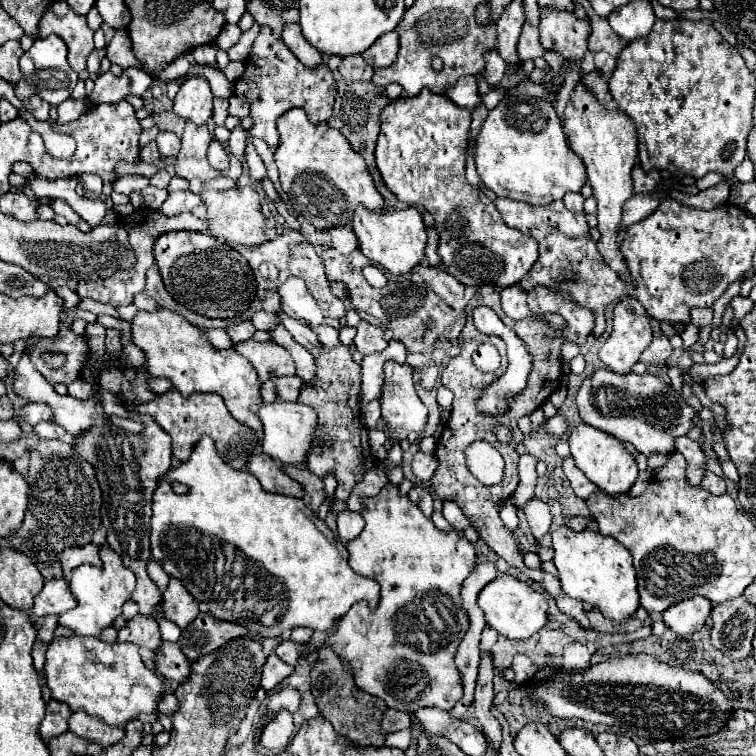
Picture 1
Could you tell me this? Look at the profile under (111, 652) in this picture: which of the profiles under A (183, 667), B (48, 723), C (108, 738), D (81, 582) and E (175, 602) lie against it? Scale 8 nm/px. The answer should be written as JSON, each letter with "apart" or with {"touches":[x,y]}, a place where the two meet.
{"A":{"touches":[160,675]},"B":{"touches":[64,704]},"C":{"touches":[98,718]},"D":{"touches":[86,636]},"E":"apart"}

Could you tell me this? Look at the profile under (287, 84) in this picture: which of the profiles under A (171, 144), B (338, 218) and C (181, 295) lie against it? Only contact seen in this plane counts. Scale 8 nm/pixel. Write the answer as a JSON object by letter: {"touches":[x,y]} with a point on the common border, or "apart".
{"A":"apart","B":{"touches":[304,114]},"C":"apart"}

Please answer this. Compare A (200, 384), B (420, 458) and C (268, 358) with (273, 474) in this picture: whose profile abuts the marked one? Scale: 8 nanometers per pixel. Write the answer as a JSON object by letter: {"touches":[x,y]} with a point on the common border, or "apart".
{"A":"apart","B":"apart","C":"apart"}

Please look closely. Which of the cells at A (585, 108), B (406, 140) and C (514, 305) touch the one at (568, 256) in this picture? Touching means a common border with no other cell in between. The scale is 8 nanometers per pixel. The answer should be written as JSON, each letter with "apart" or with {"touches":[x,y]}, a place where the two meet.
{"A":{"touches":[604,261]},"B":{"touches":[521,233]},"C":{"touches":[522,288]}}

